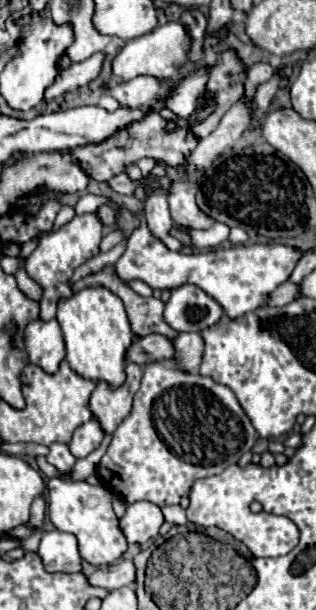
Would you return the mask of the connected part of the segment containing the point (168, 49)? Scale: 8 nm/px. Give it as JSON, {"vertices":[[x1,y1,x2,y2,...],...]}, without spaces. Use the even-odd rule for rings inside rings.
{"vertices":[[168,22,164,26,154,28,152,32,144,34,144,36,140,36,140,38,132,38,114,56,114,60,112,60,112,82,104,84,102,88,108,88,112,84,130,82,138,76,152,76,158,82,168,82,170,76,184,64,188,48,190,48,188,32,180,22]]}

